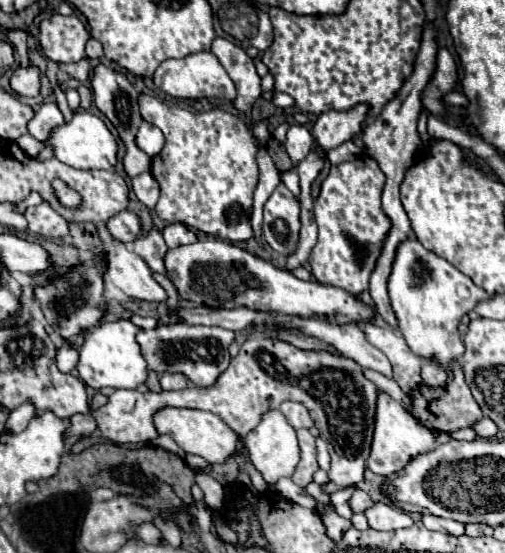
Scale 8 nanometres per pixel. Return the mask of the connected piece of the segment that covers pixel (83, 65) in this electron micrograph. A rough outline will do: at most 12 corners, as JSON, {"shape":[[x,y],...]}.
{"shape":[[87,57],[71,65],[59,65],[71,77],[87,81],[91,63]]}

